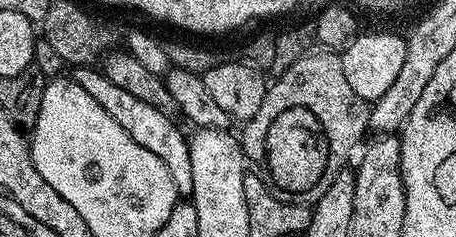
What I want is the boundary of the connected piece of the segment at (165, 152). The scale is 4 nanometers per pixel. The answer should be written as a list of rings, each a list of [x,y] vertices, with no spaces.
[[[73,66],[70,77],[78,85],[82,85],[82,89],[86,89],[86,93],[90,93],[90,97],[94,97],[94,101],[98,101],[98,105],[102,105],[102,109],[106,109],[106,113],[110,113],[110,117],[114,117],[114,121],[118,121],[118,125],[122,125],[122,129],[126,129],[126,133],[130,133],[130,137],[134,137],[134,141],[138,141],[138,145],[142,145],[142,149],[150,149],[150,153],[154,153],[154,157],[162,160],[166,169],[170,169],[170,178],[173,179],[176,186],[177,196],[191,196],[194,172],[190,170],[189,136],[180,132],[169,112],[154,109],[154,105],[146,105],[146,101],[134,97],[131,93],[126,93],[126,89],[114,85],[114,81],[107,79],[103,70],[97,69],[95,66]]]

